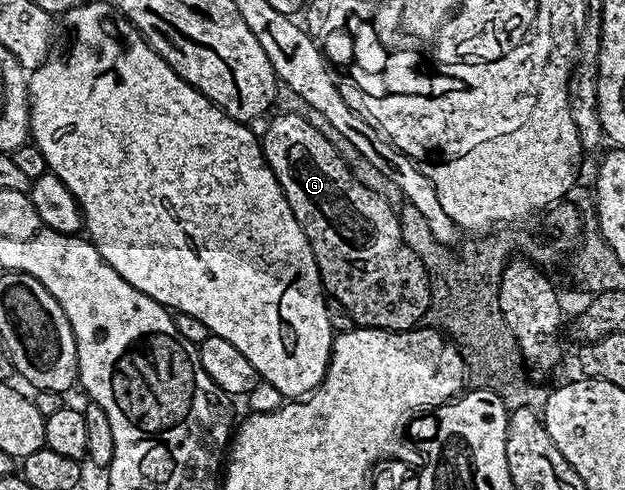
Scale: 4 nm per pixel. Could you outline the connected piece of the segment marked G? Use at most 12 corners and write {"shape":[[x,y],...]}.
{"shape":[[302,115],[261,139],[322,288],[412,331],[429,277],[394,204]]}

